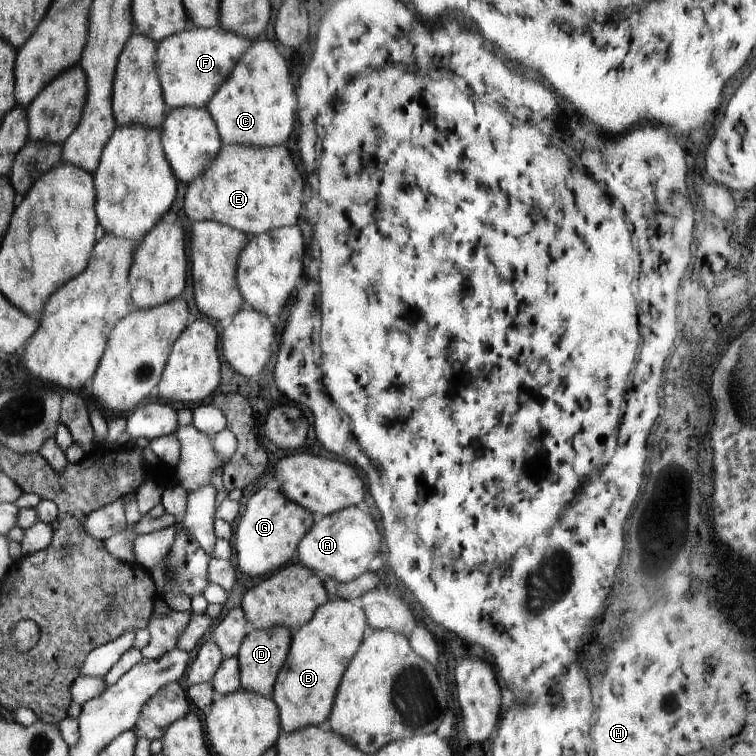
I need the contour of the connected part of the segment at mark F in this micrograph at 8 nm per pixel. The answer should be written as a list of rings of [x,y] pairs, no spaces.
[[[194,24],[157,43],[156,72],[167,110],[180,107],[205,108],[219,86],[231,76],[232,69],[251,42],[255,41],[222,27],[198,28]]]

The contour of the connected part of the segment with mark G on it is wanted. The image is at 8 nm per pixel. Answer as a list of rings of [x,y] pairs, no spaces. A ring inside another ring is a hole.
[[[273,478],[251,497],[242,519],[234,527],[236,567],[248,576],[259,578],[282,570],[294,558],[299,542],[316,519],[309,510],[288,500],[279,489],[279,482]]]

